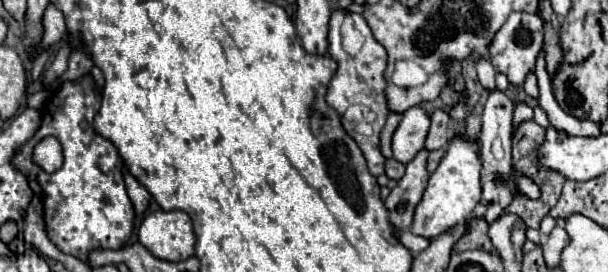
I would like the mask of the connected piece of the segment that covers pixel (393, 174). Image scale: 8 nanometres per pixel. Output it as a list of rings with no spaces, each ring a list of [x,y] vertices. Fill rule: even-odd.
[[[391,158],[391,160],[387,160],[387,164],[385,164],[385,174],[387,174],[389,178],[399,180],[399,178],[405,174],[405,166],[403,166],[401,162],[397,162],[395,158]]]

